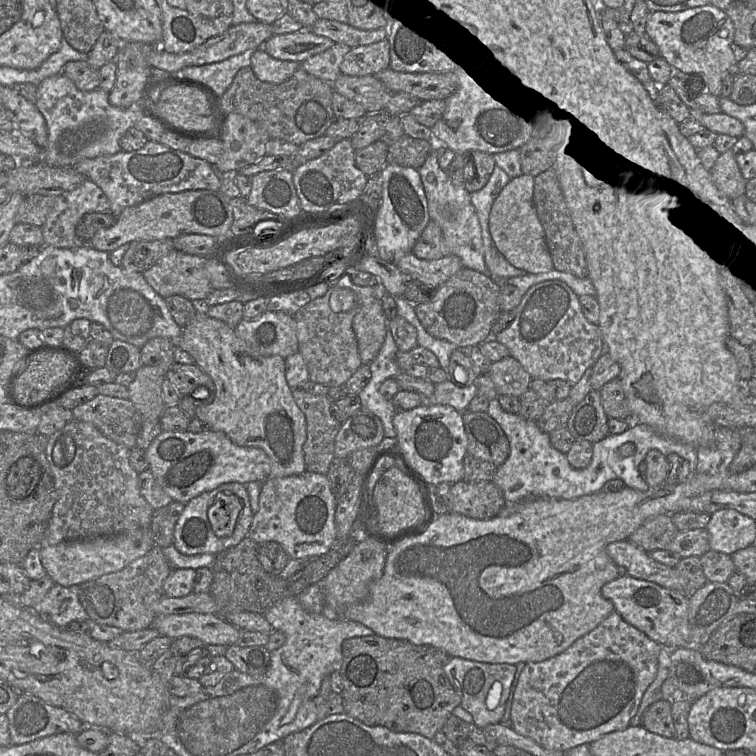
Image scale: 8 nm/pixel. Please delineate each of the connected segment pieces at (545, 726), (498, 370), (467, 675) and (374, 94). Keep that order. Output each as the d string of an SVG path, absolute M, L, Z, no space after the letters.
M614 610L596 628L578 638L565 651L541 662L529 662L525 664L513 694L510 711L511 727L516 733L531 738L543 748L557 751L567 751L582 744L590 744L607 733L626 729L630 726L631 719L636 715L645 691L656 677L661 649L662 646L659 643L651 640L643 632L627 623Z
M511 355L500 361L492 362L488 370L498 396L520 397L533 380L524 367Z
M451 657L443 669L453 688L461 697L460 706L471 714L475 726L482 729L488 725L500 723L514 680L515 664L493 664Z
M341 74L332 83L335 92L361 104L367 113L384 110L391 93L374 75L348 76Z

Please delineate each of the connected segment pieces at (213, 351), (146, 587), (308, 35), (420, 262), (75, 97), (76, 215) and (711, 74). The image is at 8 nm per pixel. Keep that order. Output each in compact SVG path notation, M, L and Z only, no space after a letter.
M192 300L197 308L194 319L182 328L182 335L175 345L188 352L195 363L212 379L215 396L211 403L197 408L197 418L209 425L210 430L223 432L233 443L242 447L262 449L270 458L267 478L300 475L306 471L303 445L307 439L306 418L292 396L285 377L285 359L281 356L262 356L240 339L234 328L206 314L205 300Z
M155 545L146 555L134 560L123 569L79 584L79 601L89 619L101 625L115 626L124 632L149 628L156 617L152 611L152 604L164 595L163 583L173 570L162 549Z
M302 29L270 37L263 49L272 57L302 63L311 56L322 53L334 45L331 39L320 36L312 30Z
M397 252L392 263L408 278L439 287L463 268L461 260L448 255L436 260L424 260L412 252Z
M60 73L44 79L38 85L35 106L43 115L47 131L47 146L42 149L42 162L51 167L73 167L78 162L121 151L119 140L123 134L143 117L135 104L121 109L109 103L109 92L99 87L81 91Z
M85 179L74 190L56 196L55 205L41 226L45 246L74 248L79 243L75 228L87 213L110 212L110 201L93 181Z
M708 4L678 12L651 12L645 34L658 47L660 57L671 66L683 73L701 74L708 84L709 93L721 96L722 77L737 64L731 49L734 25L725 11Z

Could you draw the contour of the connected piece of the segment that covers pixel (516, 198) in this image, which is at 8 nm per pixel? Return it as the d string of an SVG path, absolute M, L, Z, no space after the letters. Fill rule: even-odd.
M525 173L511 178L494 200L489 215L489 231L496 247L510 264L528 274L554 269L544 229L533 201L534 178Z

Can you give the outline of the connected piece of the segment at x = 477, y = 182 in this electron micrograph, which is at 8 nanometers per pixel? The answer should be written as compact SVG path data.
M471 151L466 154L463 186L471 193L483 188L496 166L493 155L482 151Z

